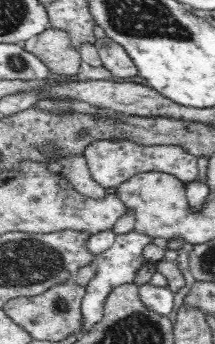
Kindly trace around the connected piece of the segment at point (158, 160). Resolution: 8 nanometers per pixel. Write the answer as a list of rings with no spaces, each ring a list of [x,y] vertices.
[[[118,136],[118,140],[95,141],[85,149],[83,155],[92,179],[104,189],[117,190],[132,176],[142,172],[170,173],[183,183],[190,183],[199,178],[197,158],[178,145],[138,145],[134,141],[126,140],[125,136]]]

